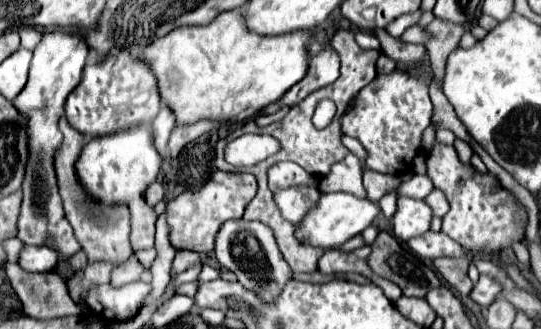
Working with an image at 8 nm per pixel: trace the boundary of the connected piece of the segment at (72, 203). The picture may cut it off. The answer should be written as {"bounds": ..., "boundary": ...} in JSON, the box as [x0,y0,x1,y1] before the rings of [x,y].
{"bounds":[55,118,133,266],"boundary":[[[65,118],[59,120],[59,128],[61,128],[65,140],[57,152],[55,168],[57,168],[59,192],[63,198],[67,220],[75,232],[77,242],[81,244],[81,250],[85,252],[89,264],[109,262],[113,266],[119,266],[133,254],[133,250],[129,248],[129,210],[125,206],[103,206],[95,200],[89,200],[89,196],[85,196],[85,190],[81,188],[77,174],[75,174],[75,160],[83,148],[85,138],[81,138],[79,132],[73,132],[73,128],[69,128]]]}

